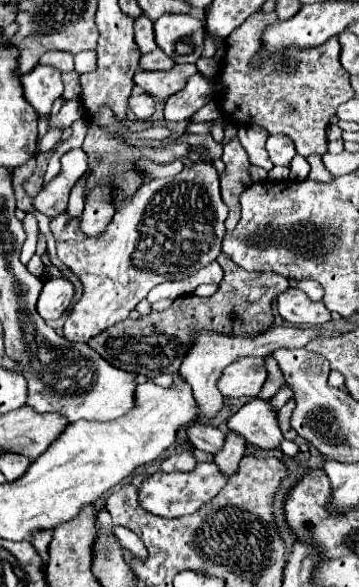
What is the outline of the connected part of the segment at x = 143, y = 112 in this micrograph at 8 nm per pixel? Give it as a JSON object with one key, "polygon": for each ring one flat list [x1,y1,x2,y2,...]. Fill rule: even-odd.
{"polygon":[[139,94,129,98,129,108,137,120,149,120,155,112,155,100,149,94]]}

